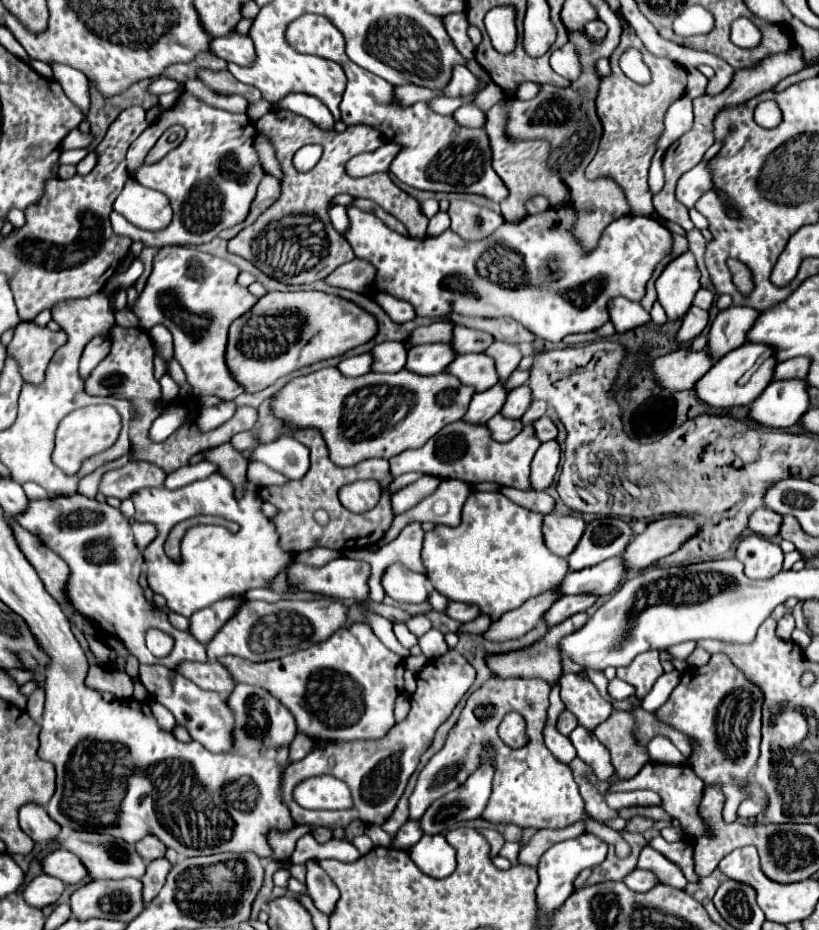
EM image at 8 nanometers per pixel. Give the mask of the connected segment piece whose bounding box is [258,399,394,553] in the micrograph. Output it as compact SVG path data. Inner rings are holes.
M266 399L260 405L258 411L260 411L260 419L258 419L260 443L268 443L268 441L274 441L276 437L288 435L288 437L298 439L302 445L306 445L310 449L310 469L304 475L304 479L288 481L286 485L280 485L280 487L260 489L262 499L276 505L278 511L280 511L276 515L276 519L272 519L272 523L276 525L276 531L280 533L280 545L290 553L292 551L300 553L300 551L306 551L306 549L312 549L312 547L318 547L318 545L328 547L328 549L338 549L338 551L354 549L354 547L362 545L362 541L368 535L370 535L370 547L374 543L378 543L378 539L382 539L386 527L390 527L390 523L394 519L390 493L388 493L388 487L392 483L388 461L386 459L368 459L368 461L362 461L362 463L358 463L354 467L338 467L338 465L334 465L330 461L328 447L326 447L322 435L316 429L286 431L286 427L278 419L274 419L270 415L270 399ZM360 479L378 481L382 495L380 495L380 501L378 501L378 505L374 509L370 509L366 513L352 513L346 507L342 507L342 503L338 501L338 489L348 485L348 483L360 481ZM320 509L326 509L326 523L320 523L318 517L316 517L316 513Z

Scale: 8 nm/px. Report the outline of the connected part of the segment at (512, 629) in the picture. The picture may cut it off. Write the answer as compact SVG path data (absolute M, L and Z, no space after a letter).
M552 587L550 591L546 591L546 593L542 593L534 599L528 599L522 607L518 607L514 611L508 611L498 621L494 621L490 625L490 629L486 631L486 637L490 641L508 641L508 639L522 637L526 631L534 629L538 621L542 621L544 613L560 597L562 597L562 593L556 587Z

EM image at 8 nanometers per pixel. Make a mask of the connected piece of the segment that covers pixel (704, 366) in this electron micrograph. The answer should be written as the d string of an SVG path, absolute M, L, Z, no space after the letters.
M688 347L688 349L678 349L670 355L658 357L654 363L654 373L658 383L668 391L684 391L684 389L694 389L696 381L702 375L706 375L706 371L712 365L714 365L714 359L710 359L708 349L692 351Z

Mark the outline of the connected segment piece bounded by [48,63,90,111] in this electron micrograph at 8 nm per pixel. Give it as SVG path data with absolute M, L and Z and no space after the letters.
M48 63L48 65L52 67L54 81L58 81L62 85L66 95L82 111L88 111L90 99L88 99L88 79L86 79L86 75L80 73L78 69L74 69L74 67L68 67L68 65L60 65L60 63Z

